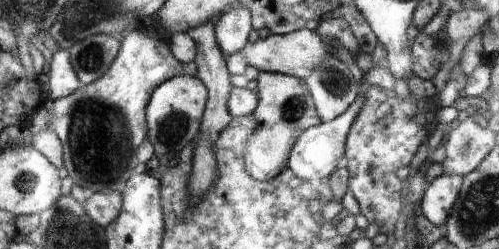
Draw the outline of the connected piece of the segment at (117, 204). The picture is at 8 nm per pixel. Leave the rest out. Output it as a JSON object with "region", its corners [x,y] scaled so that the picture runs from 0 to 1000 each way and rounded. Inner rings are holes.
{"region":[[[222,767],[214,779],[190,771],[186,787],[178,787],[166,827],[176,863],[186,876],[186,892],[194,892],[198,908],[212,912],[230,892],[244,831],[244,775],[238,767]]]}

